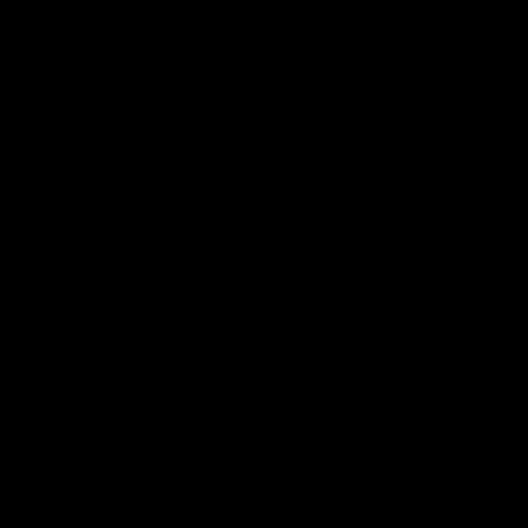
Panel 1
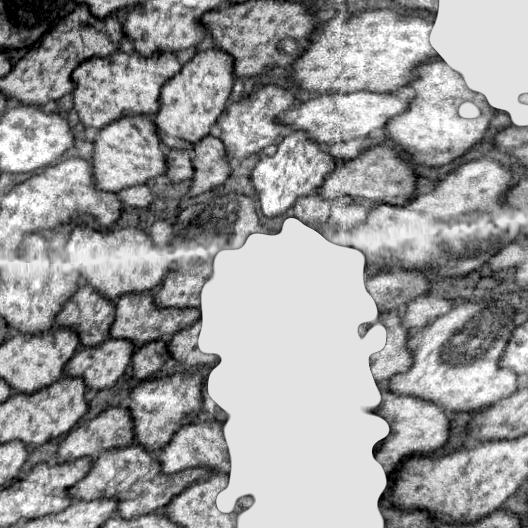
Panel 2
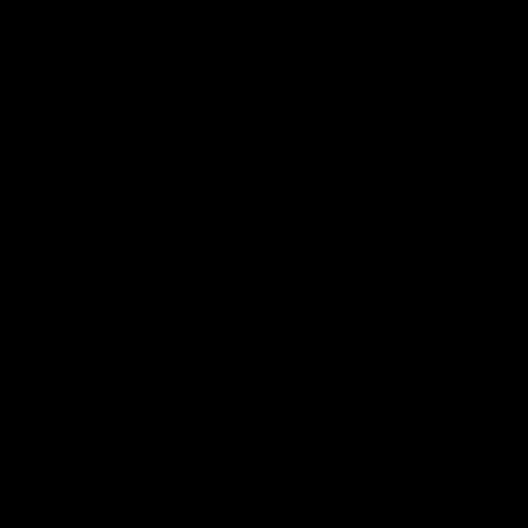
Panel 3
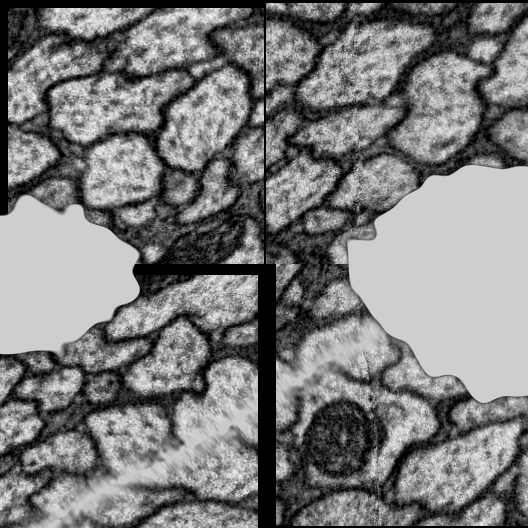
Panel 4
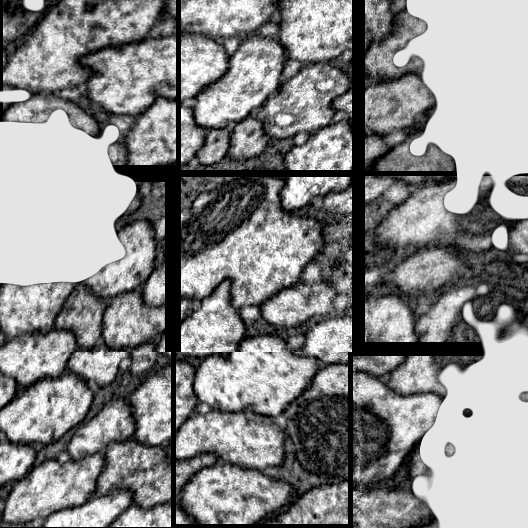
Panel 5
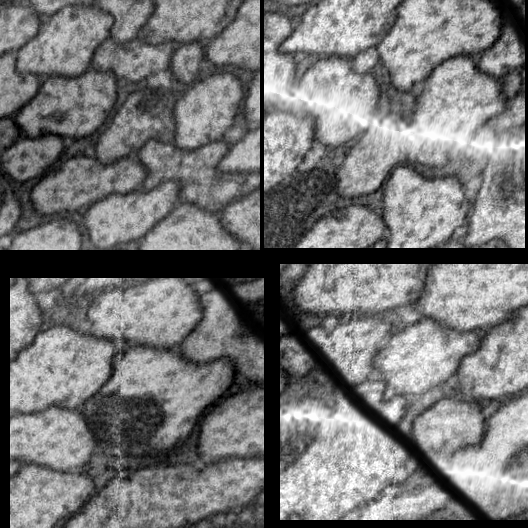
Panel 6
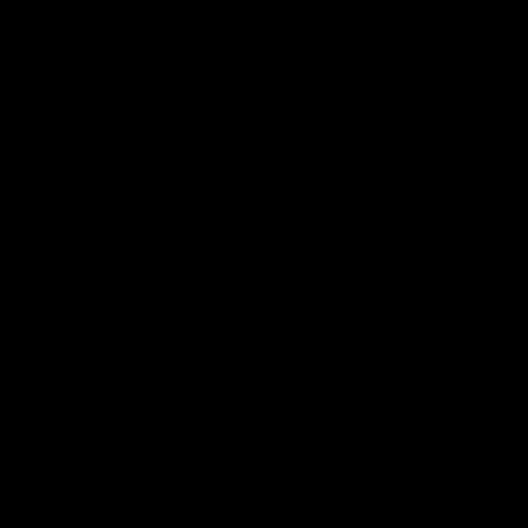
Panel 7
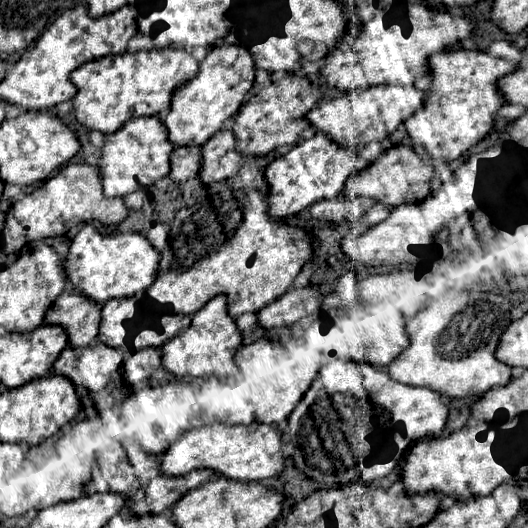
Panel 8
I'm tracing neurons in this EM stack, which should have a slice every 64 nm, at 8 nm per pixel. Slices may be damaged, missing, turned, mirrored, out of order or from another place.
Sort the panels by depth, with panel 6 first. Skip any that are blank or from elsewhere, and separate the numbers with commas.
6, 5, 8, 2, 4

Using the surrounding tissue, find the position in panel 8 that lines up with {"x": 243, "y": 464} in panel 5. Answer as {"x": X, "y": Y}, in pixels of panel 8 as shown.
{"x": 249, "y": 473}

